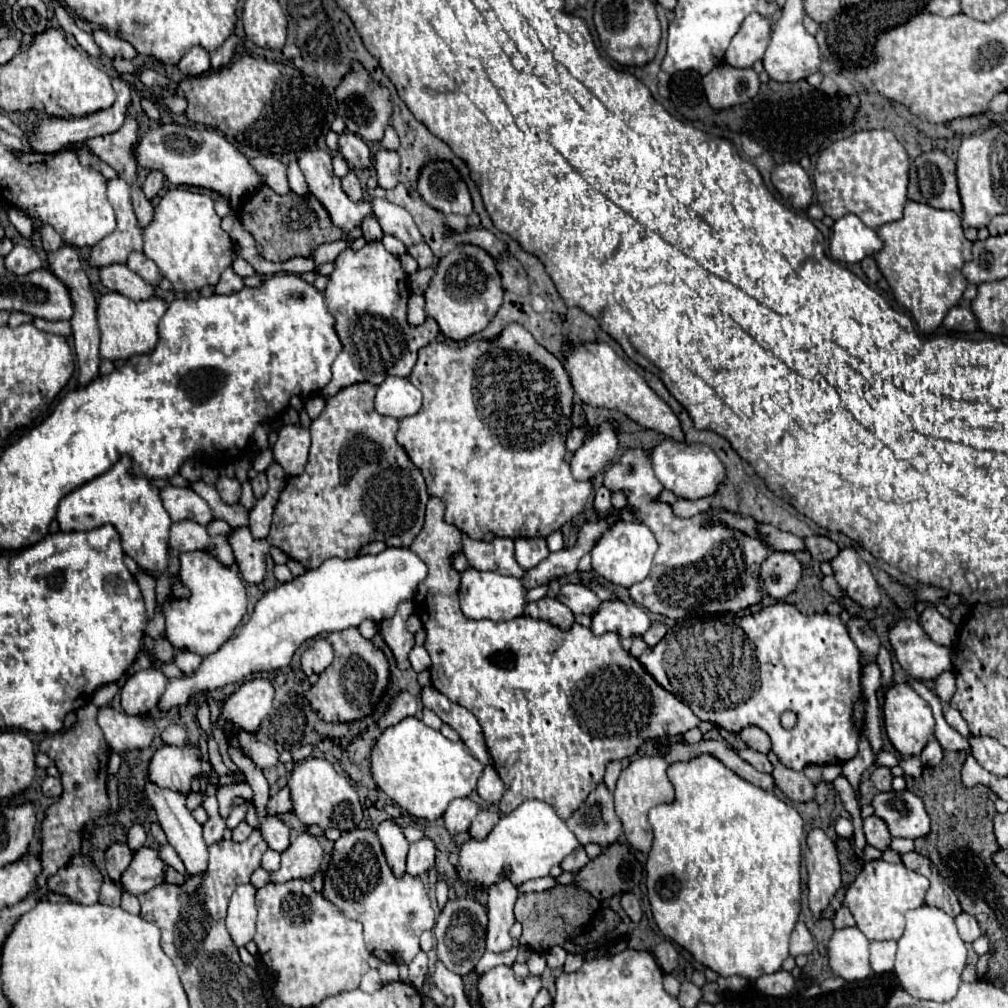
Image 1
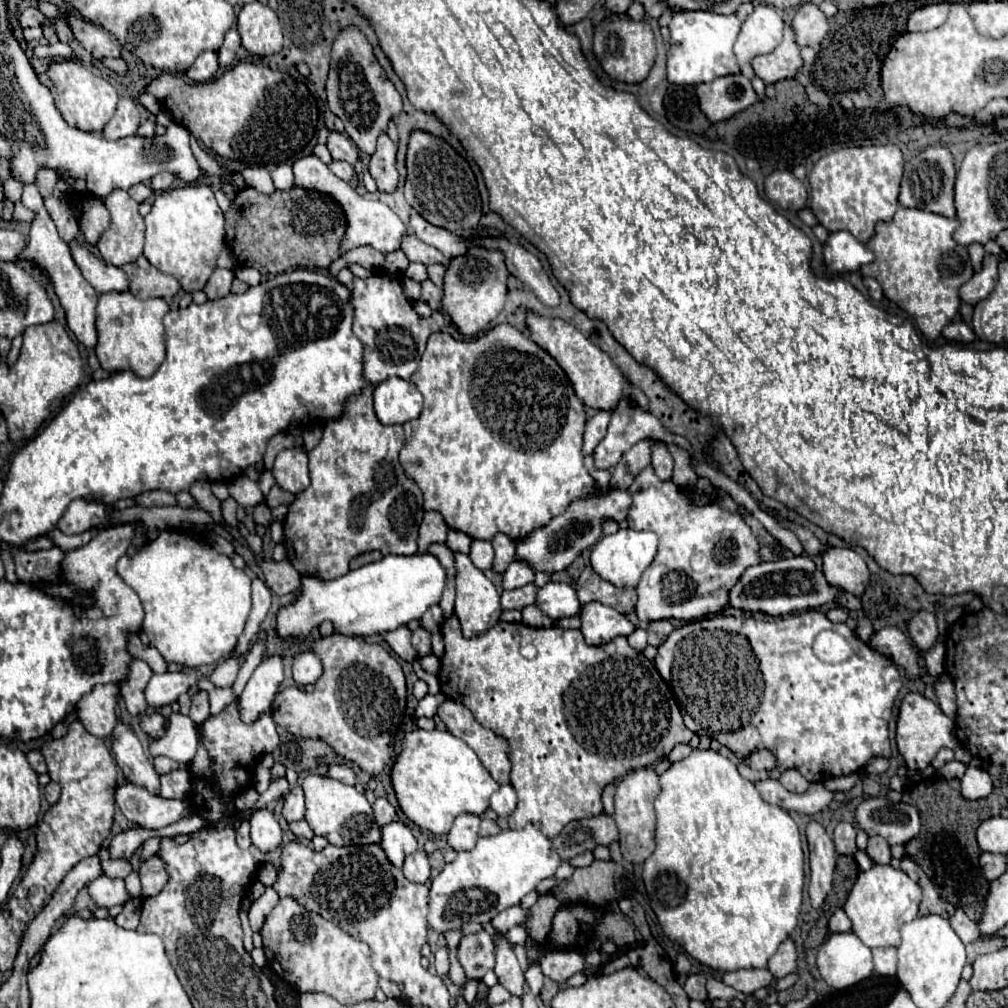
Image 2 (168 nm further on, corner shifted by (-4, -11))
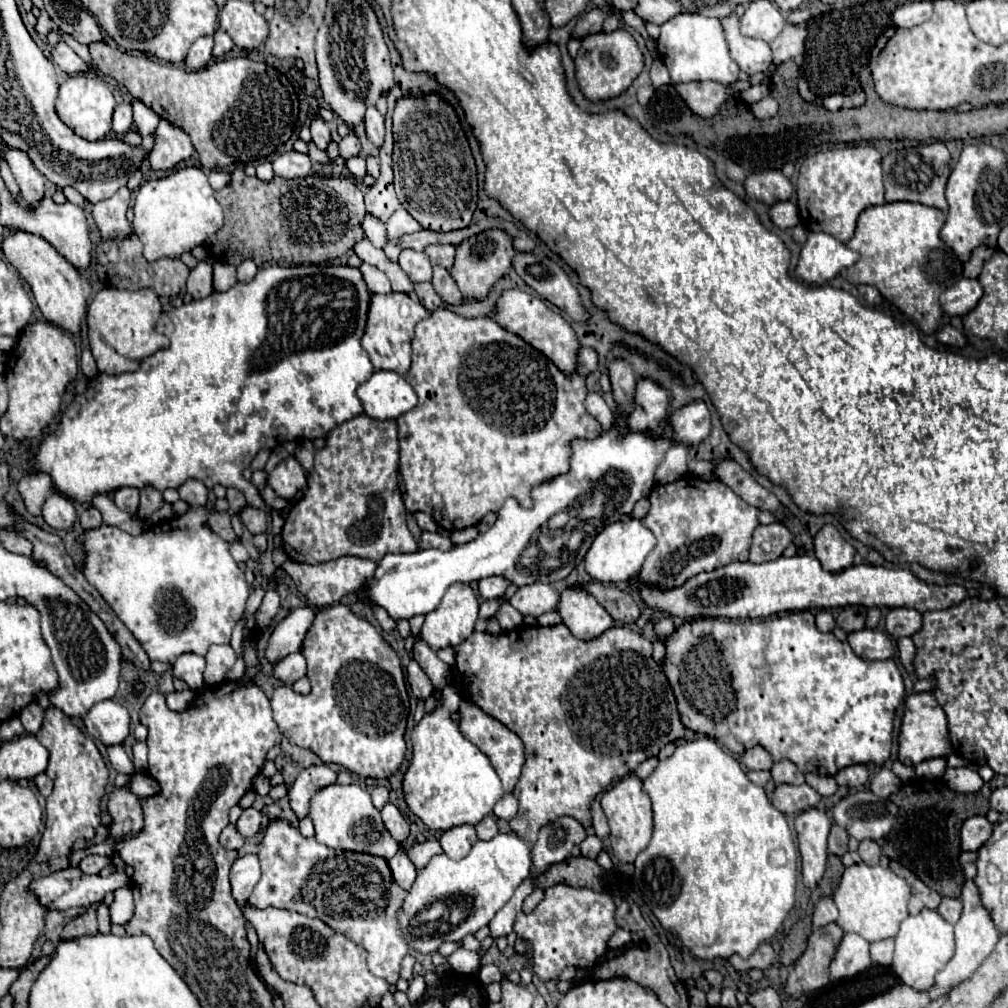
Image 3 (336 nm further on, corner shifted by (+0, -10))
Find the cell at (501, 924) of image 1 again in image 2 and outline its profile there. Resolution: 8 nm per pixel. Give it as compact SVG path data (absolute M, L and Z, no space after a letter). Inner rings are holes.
M497 933L497 939L495 939L495 957L497 957L495 975L497 975L499 983L511 995L521 997L523 995L523 983L525 983L525 979L523 979L521 967L517 963L515 951L513 951L513 943L503 933Z

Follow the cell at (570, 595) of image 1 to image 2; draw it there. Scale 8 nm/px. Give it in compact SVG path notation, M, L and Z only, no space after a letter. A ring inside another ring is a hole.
M551 581L539 589L537 607L551 619L563 619L563 617L579 615L583 605L577 597L577 591L569 583Z

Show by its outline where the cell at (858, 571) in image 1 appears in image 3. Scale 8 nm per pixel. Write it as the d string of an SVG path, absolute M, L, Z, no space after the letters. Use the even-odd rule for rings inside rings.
M825 524L815 536L815 556L829 572L843 570L853 564L855 548L845 542L841 532L833 524Z

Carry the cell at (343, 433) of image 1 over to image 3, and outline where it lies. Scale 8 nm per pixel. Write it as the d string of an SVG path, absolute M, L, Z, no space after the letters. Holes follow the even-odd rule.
M359 414L333 428L327 436L325 448L315 452L315 470L307 482L307 492L285 518L281 536L283 550L287 552L287 556L295 562L309 564L321 564L337 560L341 556L359 556L379 564L389 552L417 552L419 546L407 528L405 504L397 484L397 460L399 442L395 420L375 420L365 414Z

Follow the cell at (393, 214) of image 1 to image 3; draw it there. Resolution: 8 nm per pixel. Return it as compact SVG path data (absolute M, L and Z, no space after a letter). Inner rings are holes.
M435 244L435 246L427 246L425 252L429 254L433 264L441 264L443 268L451 268L453 266L453 258L455 258L455 246L453 244Z

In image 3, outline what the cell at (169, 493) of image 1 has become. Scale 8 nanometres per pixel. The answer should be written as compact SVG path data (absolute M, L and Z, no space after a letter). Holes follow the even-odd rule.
M119 488L113 492L113 502L117 508L121 508L129 514L137 514L139 490L137 488Z

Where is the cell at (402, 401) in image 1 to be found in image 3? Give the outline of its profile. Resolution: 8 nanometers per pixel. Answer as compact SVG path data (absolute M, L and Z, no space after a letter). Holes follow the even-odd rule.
M377 370L357 388L365 414L377 420L399 418L417 404L417 396L409 382L391 370Z

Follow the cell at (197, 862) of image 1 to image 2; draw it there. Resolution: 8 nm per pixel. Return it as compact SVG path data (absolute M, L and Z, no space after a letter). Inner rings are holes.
M119 719L119 729L115 729L115 737L111 741L113 741L113 753L117 759L117 765L125 773L125 779L137 787L147 789L151 795L161 797L159 775L153 763L143 753L135 733L121 719Z

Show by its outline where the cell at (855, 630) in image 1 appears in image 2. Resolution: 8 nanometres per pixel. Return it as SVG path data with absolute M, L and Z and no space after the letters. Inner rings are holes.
M861 617L861 619L857 619L857 627L855 627L855 635L861 639L861 641L871 641L871 637L873 637L873 625L871 625L871 621L867 619L867 617Z

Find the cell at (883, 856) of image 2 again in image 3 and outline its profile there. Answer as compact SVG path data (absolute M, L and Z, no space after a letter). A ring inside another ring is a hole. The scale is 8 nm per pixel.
M863 840L861 844L859 844L859 856L861 856L861 860L865 862L865 864L869 864L869 866L875 866L875 864L879 864L879 858L881 858L881 848L879 848L879 844L877 842L873 842L873 840Z

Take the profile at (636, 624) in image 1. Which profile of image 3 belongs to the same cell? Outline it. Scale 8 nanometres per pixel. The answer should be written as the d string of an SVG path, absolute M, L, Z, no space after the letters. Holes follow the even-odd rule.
M571 586L561 592L557 612L563 624L581 640L593 640L615 626L607 610L585 588Z

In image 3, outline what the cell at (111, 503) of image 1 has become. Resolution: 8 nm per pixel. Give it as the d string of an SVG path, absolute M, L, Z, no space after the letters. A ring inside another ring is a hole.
M53 492L43 504L43 520L55 530L69 530L77 520L77 510L67 496Z

